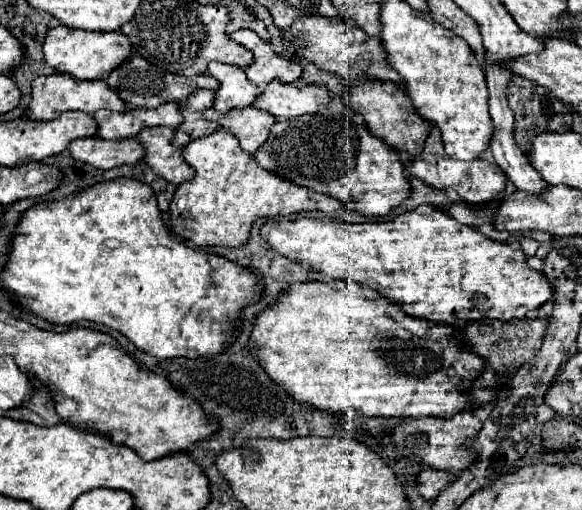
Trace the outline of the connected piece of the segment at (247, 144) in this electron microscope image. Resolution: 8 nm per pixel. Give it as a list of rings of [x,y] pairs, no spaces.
[[[247,107],[243,111],[233,109],[217,121],[225,131],[231,131],[239,141],[241,149],[247,153],[257,153],[265,139],[269,137],[269,129],[275,123],[275,117],[267,111],[259,111],[255,107]]]

